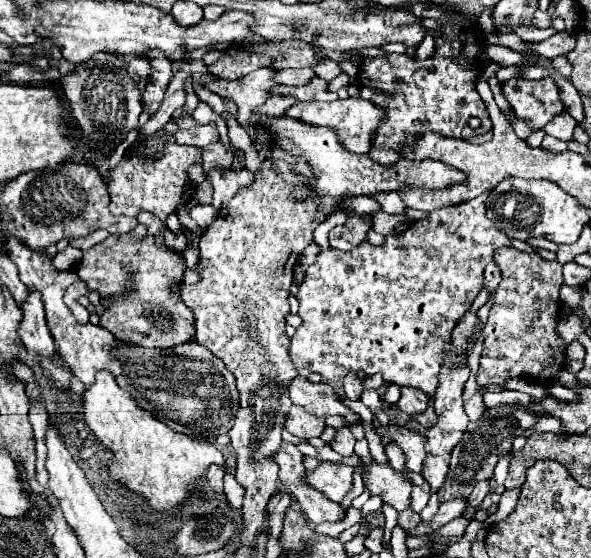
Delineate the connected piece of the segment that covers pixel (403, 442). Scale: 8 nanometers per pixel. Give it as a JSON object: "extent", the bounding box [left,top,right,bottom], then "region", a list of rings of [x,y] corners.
{"extent":[375,425,425,473],"region":[[[387,425],[387,427],[379,427],[375,429],[375,433],[379,437],[387,437],[391,443],[399,445],[403,455],[405,455],[405,465],[409,471],[421,473],[423,469],[423,459],[425,459],[425,437],[419,431],[411,431],[407,427],[399,427],[399,425]]]}

